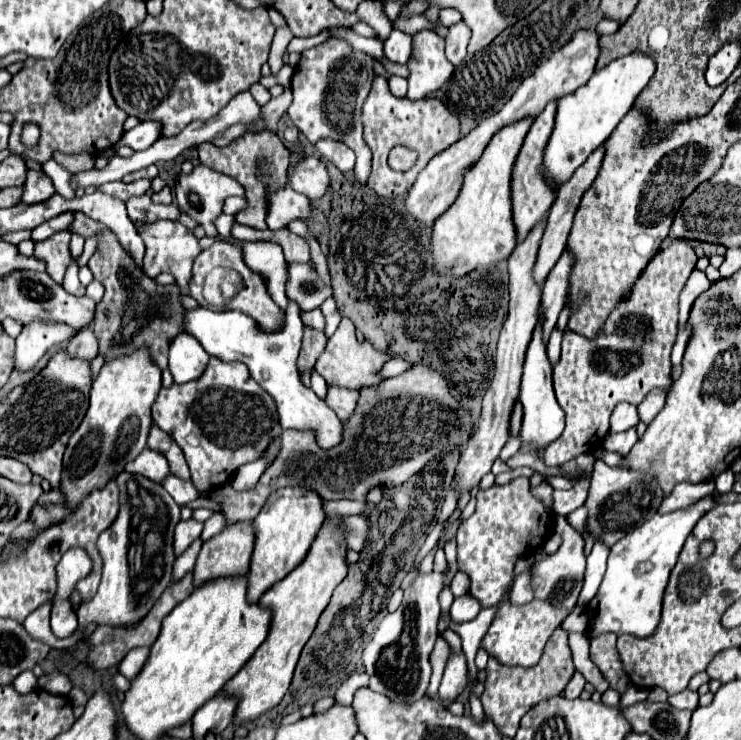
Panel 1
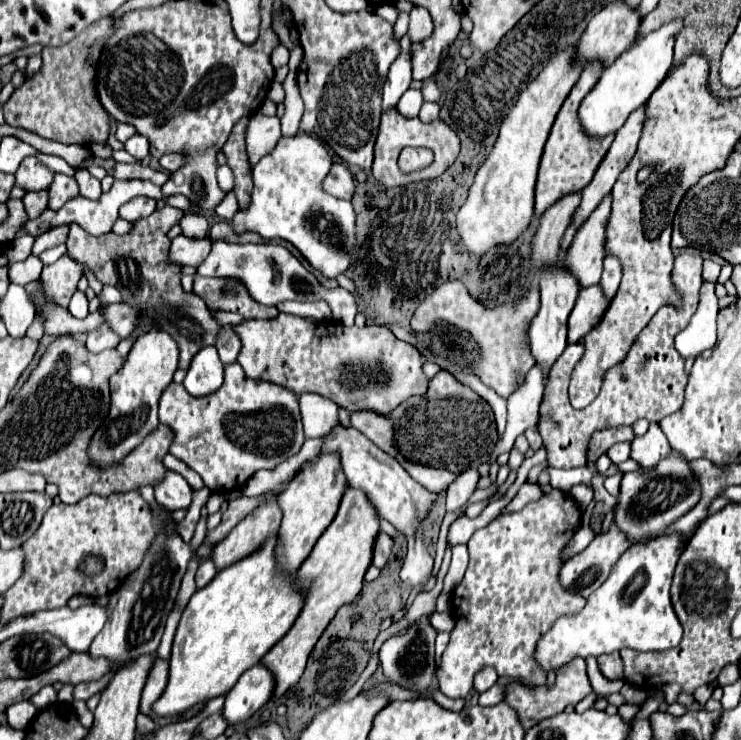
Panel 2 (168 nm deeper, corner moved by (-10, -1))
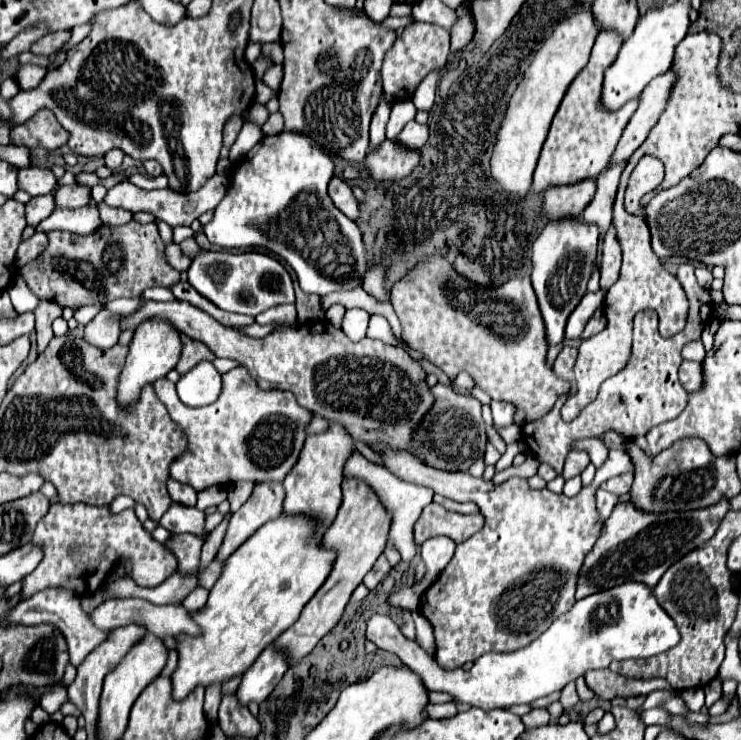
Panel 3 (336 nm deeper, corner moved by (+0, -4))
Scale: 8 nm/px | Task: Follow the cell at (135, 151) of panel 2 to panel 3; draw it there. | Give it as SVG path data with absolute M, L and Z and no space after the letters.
M114 148L110 152L106 152L104 160L106 160L106 166L112 168L112 170L118 170L120 164L122 164L122 158L124 158L124 152L120 148Z

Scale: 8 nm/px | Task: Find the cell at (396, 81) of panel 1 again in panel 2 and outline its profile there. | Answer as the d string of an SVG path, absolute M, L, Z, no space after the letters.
M408 89L408 91L402 95L400 103L398 103L398 113L400 113L402 117L408 117L408 119L418 117L422 103L424 103L422 93L416 91L416 89Z

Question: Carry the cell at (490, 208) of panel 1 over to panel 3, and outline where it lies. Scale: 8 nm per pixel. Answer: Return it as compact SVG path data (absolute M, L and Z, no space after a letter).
M590 10L576 12L568 18L564 18L552 36L548 36L542 44L542 48L534 54L532 64L526 68L524 78L520 80L516 92L512 94L504 120L496 134L494 152L490 158L490 170L496 184L502 186L506 194L512 194L514 198L522 200L532 184L532 172L536 168L540 148L546 140L550 122L558 110L558 104L568 90L570 82L578 76L578 72L588 64L590 50L594 46L594 40L598 36L598 26L592 18Z

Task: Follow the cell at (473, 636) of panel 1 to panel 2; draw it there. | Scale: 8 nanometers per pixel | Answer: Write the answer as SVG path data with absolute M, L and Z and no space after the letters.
M434 613L432 617L432 627L436 627L436 631L452 631L454 629L454 617L452 617L452 613Z

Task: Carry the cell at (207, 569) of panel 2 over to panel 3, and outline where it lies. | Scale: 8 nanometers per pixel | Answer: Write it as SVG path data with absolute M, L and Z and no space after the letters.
M198 586L198 588L192 590L190 596L184 600L184 606L186 606L188 612L196 612L196 610L200 610L200 608L206 604L206 598L208 598L208 590L202 588L202 586Z

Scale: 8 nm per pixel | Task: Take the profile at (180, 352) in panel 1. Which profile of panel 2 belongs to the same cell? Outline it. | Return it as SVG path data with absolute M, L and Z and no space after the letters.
M204 347L190 363L184 387L192 397L206 397L220 389L224 381L224 365L218 359L216 347Z

